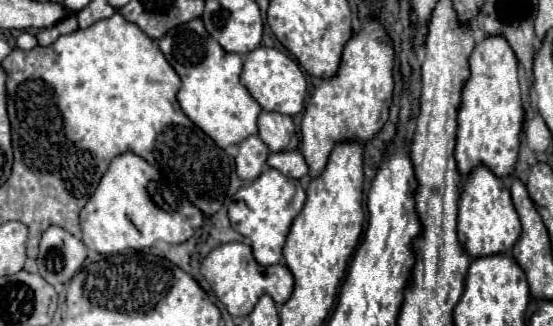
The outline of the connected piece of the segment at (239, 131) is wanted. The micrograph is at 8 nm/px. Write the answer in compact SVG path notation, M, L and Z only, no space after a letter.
M191 19L179 27L169 29L159 39L159 49L163 51L169 65L181 77L181 89L177 101L183 113L207 133L221 149L237 145L243 139L257 133L257 117L261 105L251 97L251 93L241 85L243 59L237 53L227 53L203 27L201 19Z

